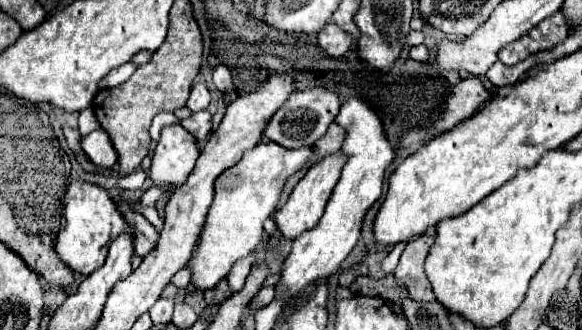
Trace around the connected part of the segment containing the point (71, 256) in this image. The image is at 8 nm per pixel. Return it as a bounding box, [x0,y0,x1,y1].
[57,181,127,277]

